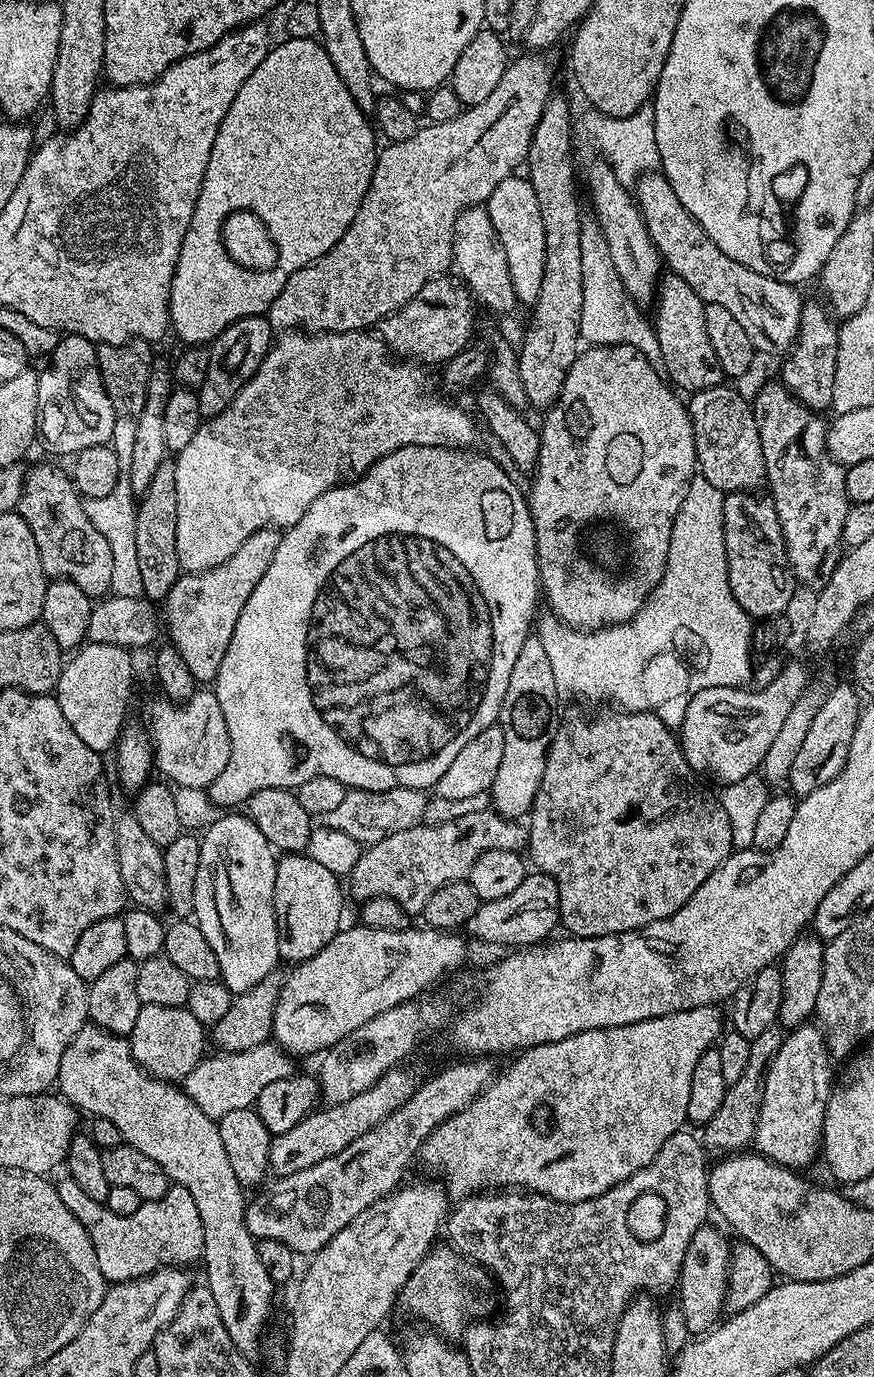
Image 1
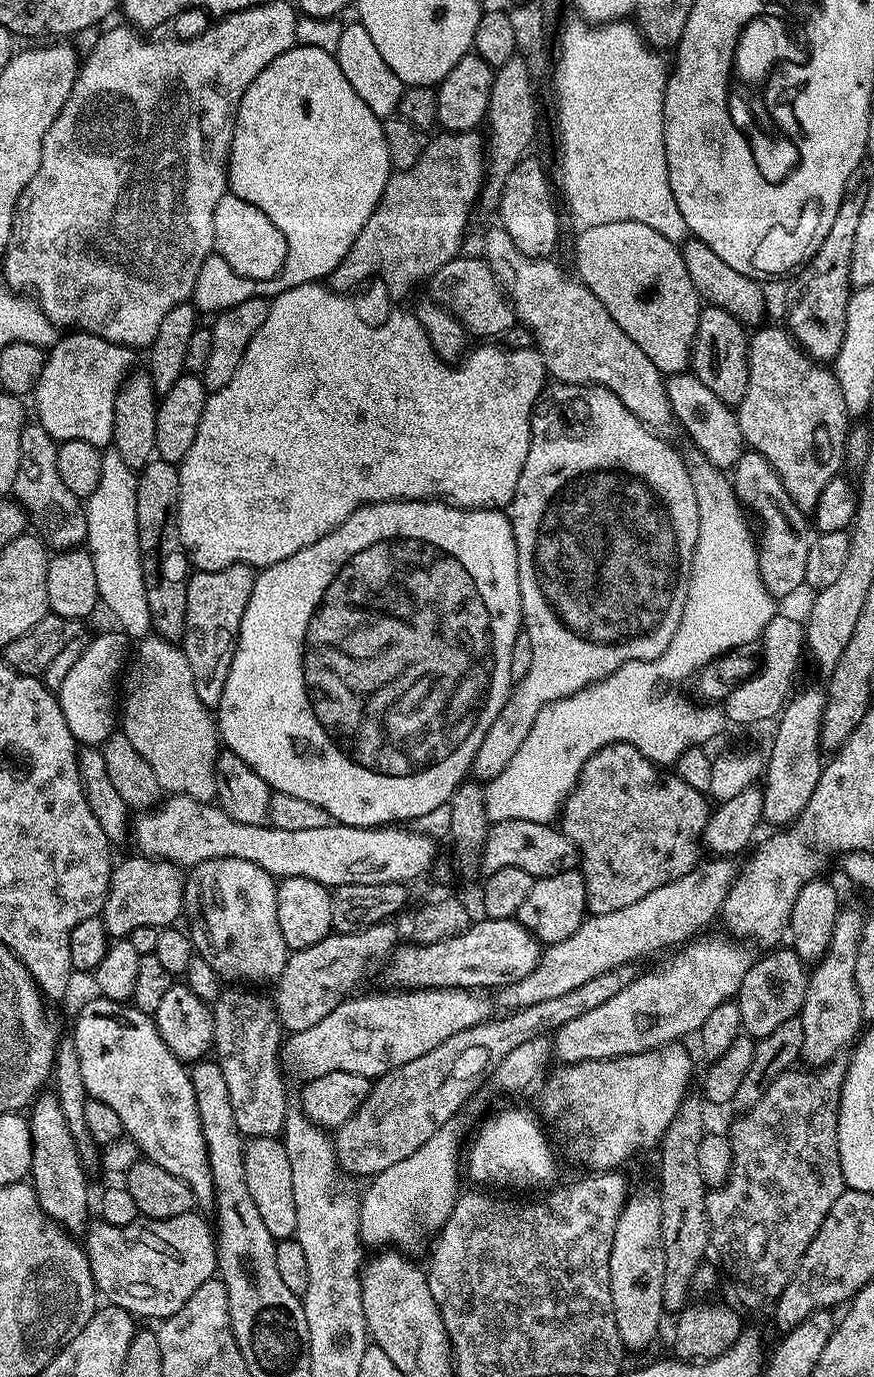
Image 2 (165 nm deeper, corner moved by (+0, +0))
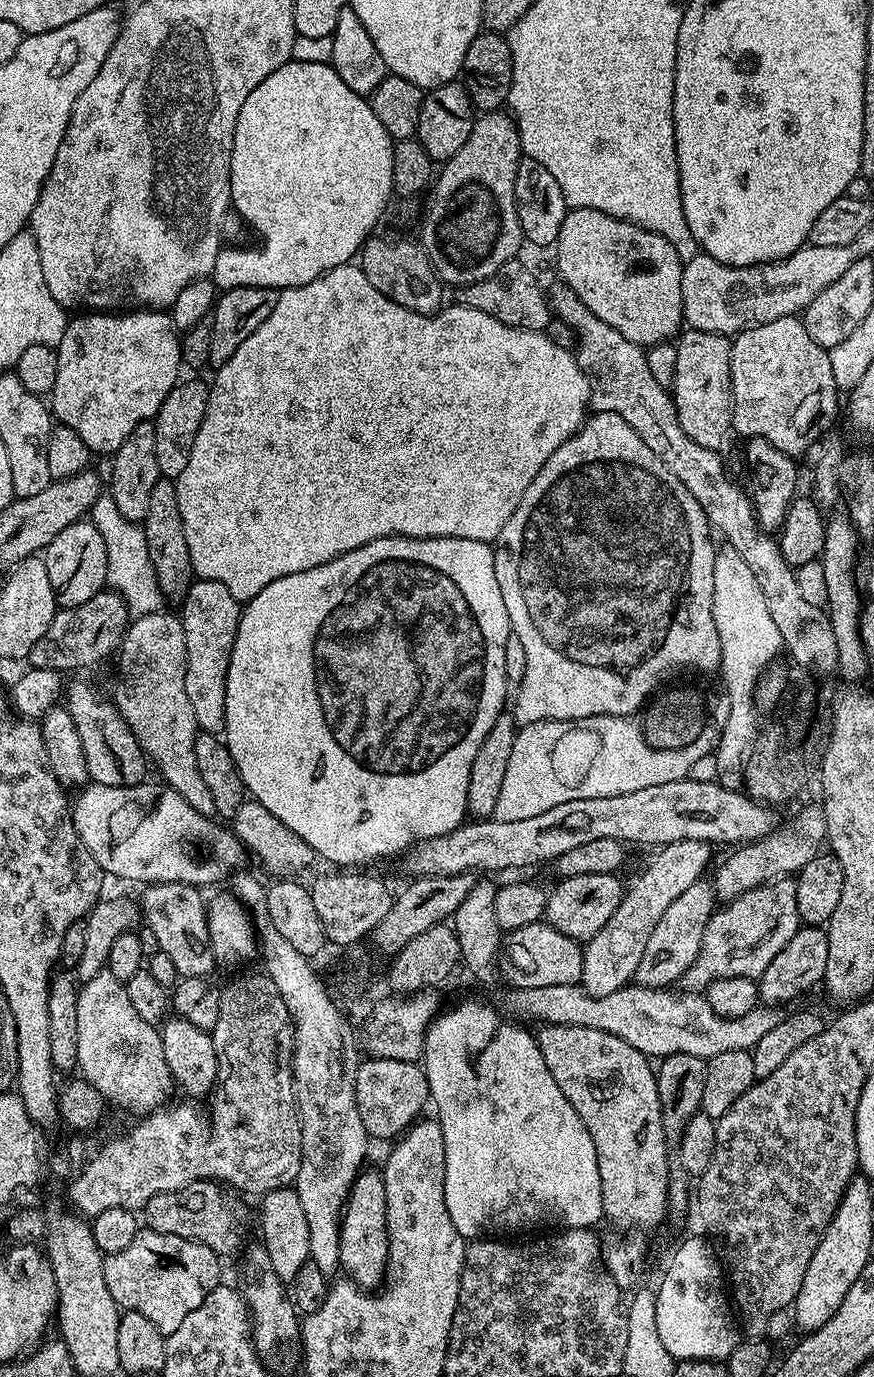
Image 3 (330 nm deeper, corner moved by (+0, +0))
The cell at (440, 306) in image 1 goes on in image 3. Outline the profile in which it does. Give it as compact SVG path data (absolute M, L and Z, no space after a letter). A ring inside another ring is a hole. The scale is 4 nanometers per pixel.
M517 258L506 262L490 278L482 278L482 282L463 285L459 289L459 303L474 310L482 310L490 314L490 318L498 318L498 322L503 324L531 332L544 332L554 317L550 296L546 288L544 292L539 278L522 261L523 259Z

